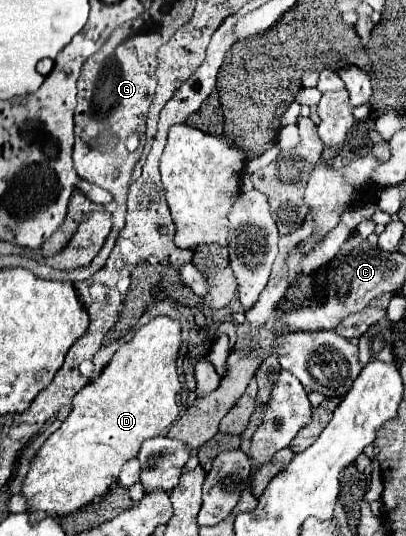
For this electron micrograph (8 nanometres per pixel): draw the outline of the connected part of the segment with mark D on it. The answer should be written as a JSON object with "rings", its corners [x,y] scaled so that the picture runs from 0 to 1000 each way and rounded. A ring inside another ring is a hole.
{"rings":[[[382,590],[372,601],[347,608],[333,627],[303,642],[273,675],[254,687],[254,694],[229,705],[195,735],[180,743],[180,765],[170,780],[150,791],[140,806],[131,806],[91,851],[76,862],[71,884],[57,896],[52,922],[71,937],[71,959],[81,970],[101,970],[111,963],[155,963],[190,955],[214,944],[234,925],[254,925],[273,903],[293,896],[298,869],[337,854],[347,828],[367,817],[382,817],[406,806],[416,791],[426,791],[446,769],[446,713],[436,698],[436,668],[446,646],[446,604],[441,597],[411,590]]]}

